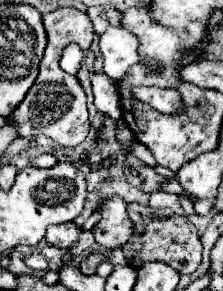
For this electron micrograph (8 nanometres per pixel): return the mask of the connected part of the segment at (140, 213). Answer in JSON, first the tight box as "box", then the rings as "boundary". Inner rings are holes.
{"box":[122,204,202,274],"boundary":[[[128,204],[128,216],[134,222],[136,234],[128,244],[122,246],[122,252],[132,268],[140,268],[146,262],[164,262],[172,266],[180,274],[192,274],[202,260],[202,244],[198,238],[196,226],[180,214],[174,214],[170,210],[154,210],[140,204]]]}

